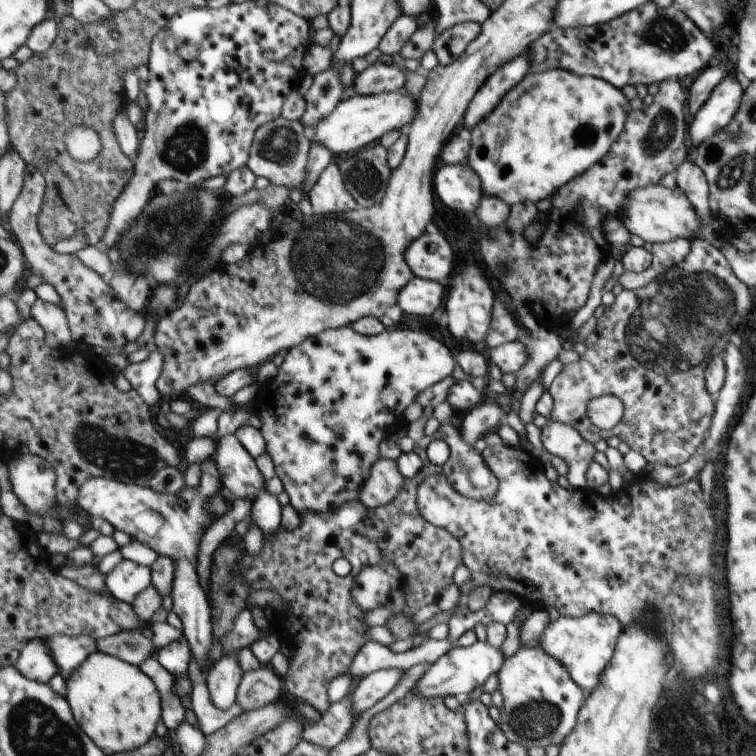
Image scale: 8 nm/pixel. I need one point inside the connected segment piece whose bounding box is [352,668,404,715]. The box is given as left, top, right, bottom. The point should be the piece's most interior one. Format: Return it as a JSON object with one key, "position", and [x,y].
{"position":[368,690]}

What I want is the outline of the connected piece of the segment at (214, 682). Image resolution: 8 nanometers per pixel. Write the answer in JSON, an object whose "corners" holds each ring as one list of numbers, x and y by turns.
{"corners":[[233,651,219,660,210,670,209,687,213,701,224,710,238,703,239,688,246,674,240,666,239,651]]}

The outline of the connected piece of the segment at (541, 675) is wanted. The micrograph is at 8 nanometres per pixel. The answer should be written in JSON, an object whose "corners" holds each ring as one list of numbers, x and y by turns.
{"corners":[[522,645,514,656,503,662,498,672,498,689,504,697,504,708,500,710,499,728,508,740,530,747,549,744,560,746,573,732,580,718,580,700,584,692,576,684,569,670,542,647,530,648]]}

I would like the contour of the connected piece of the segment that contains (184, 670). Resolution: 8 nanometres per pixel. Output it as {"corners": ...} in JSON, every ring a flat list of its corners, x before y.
{"corners":[[184,635,176,642,170,643,167,647,161,649,156,656,155,662,162,663,178,678,189,674,192,660,194,660,192,655,194,656,192,645,188,637]]}

